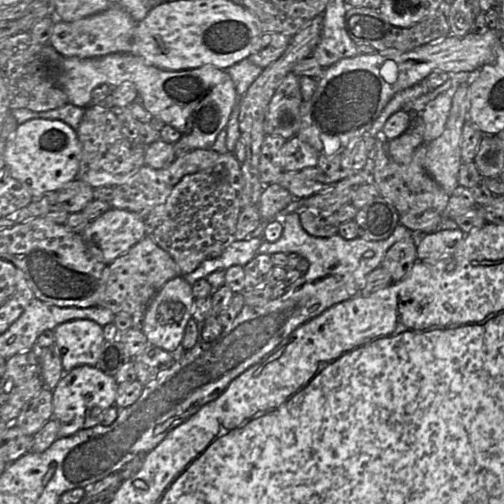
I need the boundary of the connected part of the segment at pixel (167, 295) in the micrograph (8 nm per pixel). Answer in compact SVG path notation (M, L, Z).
M183 276L170 279L151 300L144 314L143 332L148 343L171 353L179 353L187 323L193 315L194 301L192 285Z

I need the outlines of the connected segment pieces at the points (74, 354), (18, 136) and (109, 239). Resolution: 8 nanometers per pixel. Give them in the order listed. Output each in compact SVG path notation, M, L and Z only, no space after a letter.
M74 319L55 329L55 343L65 372L81 366L96 366L106 341L103 327L89 319Z
M34 118L18 125L7 140L4 161L13 178L19 181L34 199L56 192L77 178L81 144L77 131L61 120Z
M111 208L89 222L81 233L89 252L106 265L125 254L145 236L145 218L117 208Z

